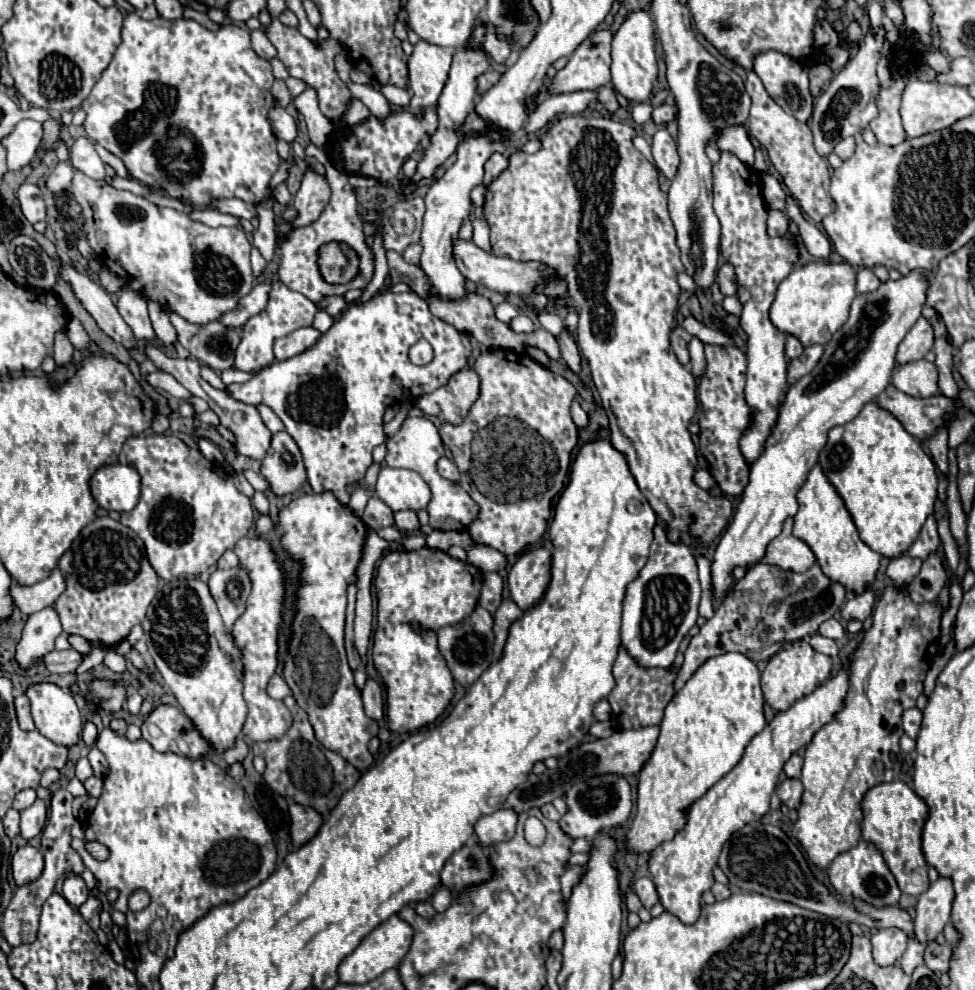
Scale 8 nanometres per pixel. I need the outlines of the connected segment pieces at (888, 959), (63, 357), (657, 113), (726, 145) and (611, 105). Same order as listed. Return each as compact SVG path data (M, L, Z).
M897 928L879 930L875 936L871 936L873 946L873 960L877 966L893 966L907 948L907 936Z
M57 332L57 336L55 336L55 346L53 346L53 358L55 358L55 362L57 362L57 364L69 362L71 356L73 356L73 346L71 346L67 334L65 334L65 332Z
M661 104L661 106L653 108L653 112L651 112L653 124L667 124L667 122L671 122L675 116L677 116L677 108L671 106L671 104Z
M731 126L723 132L717 134L715 138L719 150L729 150L733 152L743 164L749 164L749 168L753 166L753 144L745 132L743 126Z
M601 86L601 88L597 90L597 100L599 100L609 112L615 112L615 110L619 108L617 96L615 96L615 92L613 92L611 86Z

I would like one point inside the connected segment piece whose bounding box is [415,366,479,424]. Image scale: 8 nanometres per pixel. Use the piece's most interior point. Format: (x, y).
(450, 403)

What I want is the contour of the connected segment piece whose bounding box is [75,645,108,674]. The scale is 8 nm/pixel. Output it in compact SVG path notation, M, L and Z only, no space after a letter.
M92 645L91 651L88 657L79 665L77 670L75 670L76 674L85 673L91 671L94 667L101 664L106 656L108 650L105 646L102 645Z

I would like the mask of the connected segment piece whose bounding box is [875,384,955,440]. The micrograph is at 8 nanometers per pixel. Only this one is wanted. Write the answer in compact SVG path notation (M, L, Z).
M889 384L889 388L875 398L875 402L879 408L891 412L903 424L903 428L919 440L937 432L937 428L943 424L943 414L949 414L951 420L955 406L955 402L943 394L931 398L913 398L899 392L893 384Z

